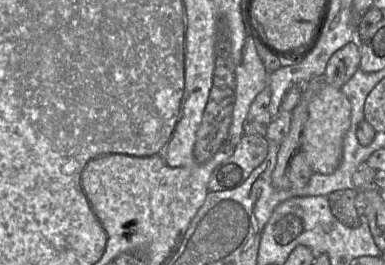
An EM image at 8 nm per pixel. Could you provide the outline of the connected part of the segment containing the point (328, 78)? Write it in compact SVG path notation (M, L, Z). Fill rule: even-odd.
M351 41L347 43L330 57L324 72L325 83L341 89L360 68L360 60L359 42Z

